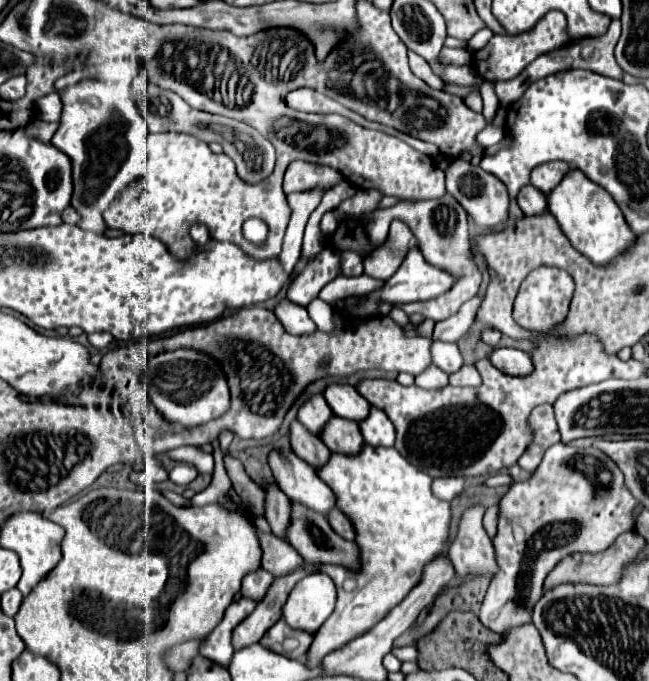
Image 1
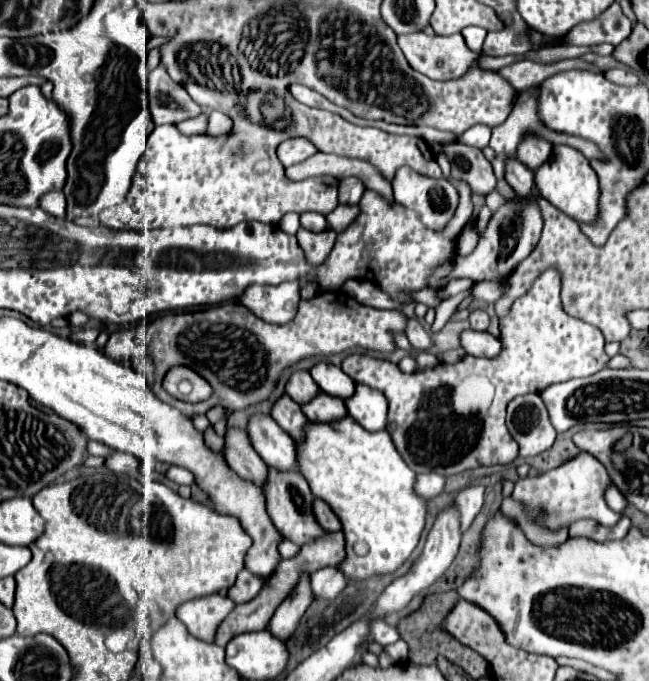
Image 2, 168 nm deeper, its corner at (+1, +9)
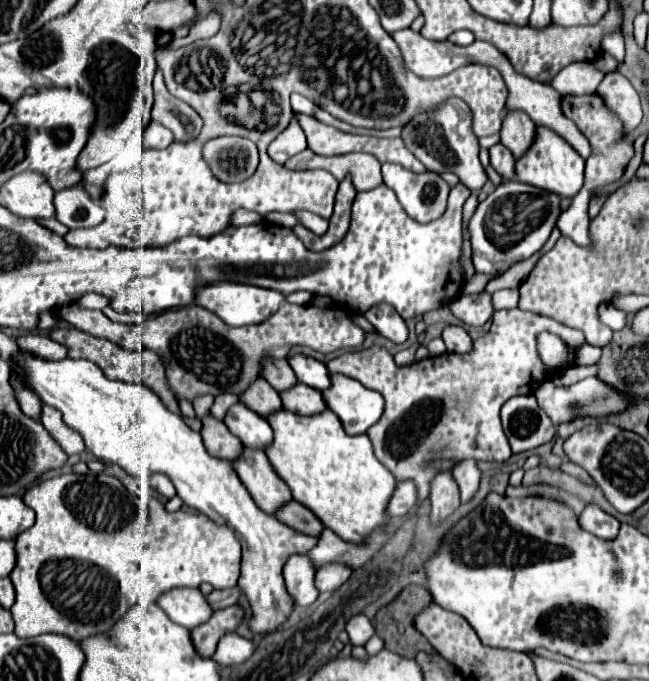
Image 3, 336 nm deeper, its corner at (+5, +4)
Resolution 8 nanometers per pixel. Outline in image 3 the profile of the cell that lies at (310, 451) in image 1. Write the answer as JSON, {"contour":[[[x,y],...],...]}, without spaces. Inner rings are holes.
{"contour":[[[264,378],[254,380],[252,386],[248,386],[240,394],[240,402],[260,416],[268,416],[270,412],[276,412],[282,408],[278,392],[274,388],[270,388],[270,384]]]}

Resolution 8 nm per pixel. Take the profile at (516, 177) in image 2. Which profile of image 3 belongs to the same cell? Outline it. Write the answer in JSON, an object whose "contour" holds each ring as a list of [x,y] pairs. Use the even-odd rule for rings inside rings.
{"contour":[[[494,144],[492,148],[490,148],[490,164],[494,166],[494,170],[498,172],[498,174],[502,174],[504,178],[508,178],[508,180],[512,180],[514,178],[514,156],[512,156],[512,152],[506,148],[506,146],[502,146],[502,144]]]}

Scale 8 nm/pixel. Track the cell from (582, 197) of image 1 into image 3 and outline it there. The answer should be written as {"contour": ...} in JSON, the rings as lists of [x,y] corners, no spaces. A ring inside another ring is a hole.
{"contour":[[[536,126],[534,142],[526,150],[526,154],[516,160],[514,172],[516,172],[518,182],[556,192],[564,198],[568,198],[568,196],[572,198],[572,196],[576,196],[576,192],[580,192],[580,188],[584,184],[584,158],[568,142],[560,140],[560,136],[556,136],[556,132],[552,132],[550,128],[544,128],[544,126]]]}

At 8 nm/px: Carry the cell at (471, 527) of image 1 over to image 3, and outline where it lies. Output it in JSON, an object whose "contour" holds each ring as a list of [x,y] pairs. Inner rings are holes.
{"contour":[[[462,460],[452,468],[452,474],[460,486],[462,502],[470,500],[476,494],[478,482],[480,482],[480,468],[476,466],[476,460]]]}

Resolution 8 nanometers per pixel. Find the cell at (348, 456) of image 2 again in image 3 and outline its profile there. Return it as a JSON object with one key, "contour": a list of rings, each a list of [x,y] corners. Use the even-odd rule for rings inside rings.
{"contour":[[[280,410],[280,412],[268,414],[266,420],[274,430],[274,440],[268,444],[268,450],[264,452],[274,472],[288,484],[292,492],[292,500],[312,510],[326,528],[330,528],[334,534],[338,534],[346,542],[362,542],[370,534],[370,530],[392,520],[386,516],[386,504],[388,504],[388,498],[392,496],[392,490],[396,488],[396,480],[376,460],[372,452],[372,444],[366,434],[348,436],[338,416],[332,414],[330,410],[324,410],[316,416],[296,416],[294,412]]]}

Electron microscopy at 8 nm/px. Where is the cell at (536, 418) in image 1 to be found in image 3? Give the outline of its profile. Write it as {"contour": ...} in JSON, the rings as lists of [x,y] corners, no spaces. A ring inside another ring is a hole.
{"contour":[[[532,394],[510,398],[502,406],[502,424],[514,454],[538,448],[556,434],[556,426],[536,404]]]}

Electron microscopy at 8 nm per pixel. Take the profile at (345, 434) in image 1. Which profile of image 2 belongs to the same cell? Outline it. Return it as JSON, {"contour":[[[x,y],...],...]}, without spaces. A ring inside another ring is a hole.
{"contour":[[[322,391],[312,403],[306,403],[302,407],[302,411],[304,411],[304,415],[308,415],[308,419],[312,423],[334,423],[334,421],[340,421],[348,415],[344,401],[330,397]]]}

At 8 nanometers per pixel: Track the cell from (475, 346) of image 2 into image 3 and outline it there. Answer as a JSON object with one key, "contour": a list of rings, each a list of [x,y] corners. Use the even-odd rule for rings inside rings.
{"contour":[[[446,326],[442,330],[442,340],[448,348],[448,352],[458,352],[464,354],[472,348],[472,338],[468,336],[468,332],[460,326]]]}

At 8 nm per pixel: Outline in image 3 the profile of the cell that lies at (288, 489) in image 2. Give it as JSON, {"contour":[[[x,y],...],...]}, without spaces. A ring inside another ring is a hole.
{"contour":[[[244,446],[240,458],[236,458],[232,466],[240,476],[242,484],[248,488],[254,502],[264,512],[274,514],[282,504],[292,500],[290,488],[284,486],[284,480],[280,480],[280,476],[276,476],[266,454],[260,448]]]}

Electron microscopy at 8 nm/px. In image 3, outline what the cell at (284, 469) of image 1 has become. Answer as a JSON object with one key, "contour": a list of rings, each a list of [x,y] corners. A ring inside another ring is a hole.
{"contour":[[[240,402],[228,408],[224,416],[224,424],[232,430],[234,436],[242,440],[244,446],[264,450],[268,442],[272,442],[272,428],[268,426],[266,418],[256,416],[256,412],[252,412],[250,408],[246,408]]]}

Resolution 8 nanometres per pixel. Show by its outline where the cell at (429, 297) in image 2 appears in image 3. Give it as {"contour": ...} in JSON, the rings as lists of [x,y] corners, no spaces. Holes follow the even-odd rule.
{"contour":[[[488,292],[458,296],[448,304],[448,308],[468,326],[484,326],[494,314],[492,296]]]}

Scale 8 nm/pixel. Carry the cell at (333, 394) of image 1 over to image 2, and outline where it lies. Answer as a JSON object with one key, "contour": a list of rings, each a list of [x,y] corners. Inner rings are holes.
{"contour":[[[320,363],[316,367],[310,369],[312,379],[318,383],[318,387],[338,399],[350,399],[356,391],[356,383],[336,365],[328,365],[328,363]]]}

